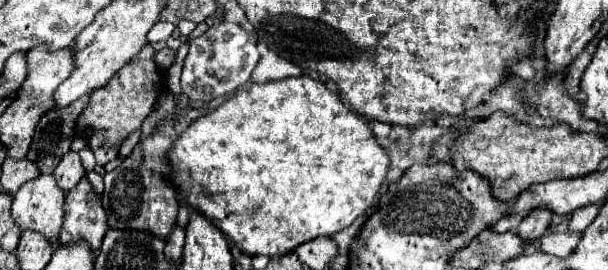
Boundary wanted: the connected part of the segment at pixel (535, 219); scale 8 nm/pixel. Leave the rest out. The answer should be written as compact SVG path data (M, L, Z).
M534 209L534 213L530 213L520 225L518 225L518 237L524 243L532 243L536 239L540 239L544 235L544 231L550 227L550 219L552 219L552 211L546 209Z

